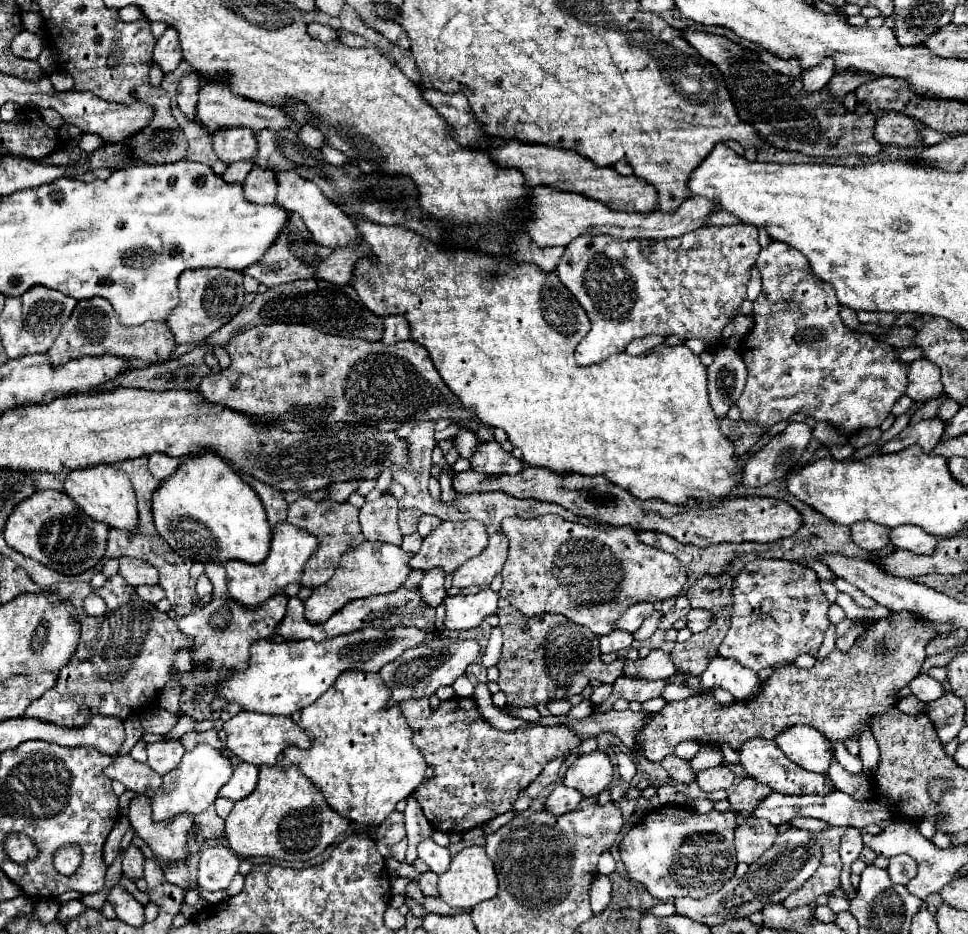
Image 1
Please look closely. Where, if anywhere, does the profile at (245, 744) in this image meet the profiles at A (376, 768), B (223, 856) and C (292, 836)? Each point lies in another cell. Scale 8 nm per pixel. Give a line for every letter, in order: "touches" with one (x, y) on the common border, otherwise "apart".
A: touches (298, 747)
B: apart
C: touches (268, 765)

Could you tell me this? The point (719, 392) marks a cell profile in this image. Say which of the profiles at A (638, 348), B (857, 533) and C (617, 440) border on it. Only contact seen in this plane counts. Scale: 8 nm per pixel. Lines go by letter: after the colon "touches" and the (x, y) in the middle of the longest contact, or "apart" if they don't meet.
A: apart
B: apart
C: touches (708, 396)

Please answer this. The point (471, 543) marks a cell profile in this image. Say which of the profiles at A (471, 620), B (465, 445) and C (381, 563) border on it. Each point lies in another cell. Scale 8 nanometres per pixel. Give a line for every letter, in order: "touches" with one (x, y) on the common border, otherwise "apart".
A: apart
B: apart
C: touches (408, 563)

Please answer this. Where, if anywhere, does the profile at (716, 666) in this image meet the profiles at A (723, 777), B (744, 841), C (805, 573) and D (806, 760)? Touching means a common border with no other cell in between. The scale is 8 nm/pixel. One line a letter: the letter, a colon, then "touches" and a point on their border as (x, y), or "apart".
A: apart
B: apart
C: touches (739, 661)
D: apart

